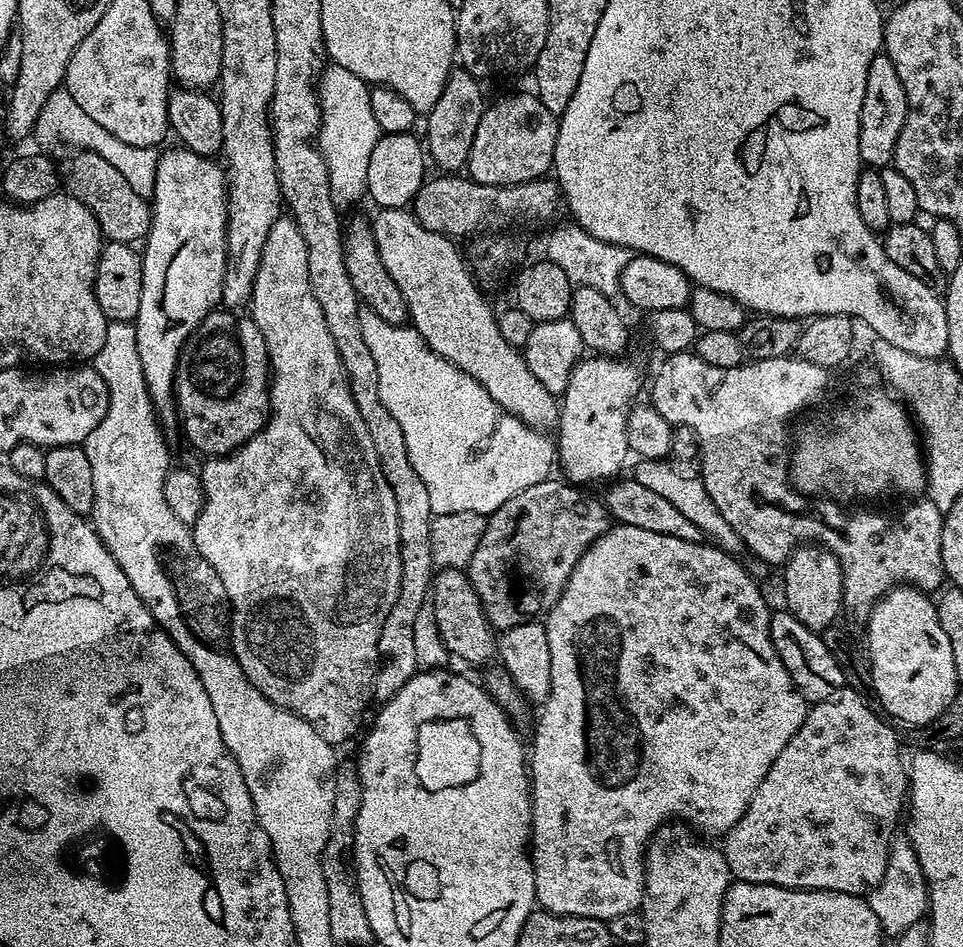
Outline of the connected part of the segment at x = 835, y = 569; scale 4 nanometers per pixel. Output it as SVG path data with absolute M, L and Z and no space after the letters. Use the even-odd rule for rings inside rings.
M801 546L788 557L783 565L784 571L784 600L786 610L802 622L810 630L823 634L827 628L837 623L836 615L841 615L844 607L844 575L838 558L828 548L823 546Z

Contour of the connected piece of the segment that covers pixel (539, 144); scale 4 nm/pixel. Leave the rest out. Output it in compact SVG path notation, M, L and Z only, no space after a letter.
M529 92L504 96L485 107L466 165L467 175L473 181L498 187L539 180L553 171L552 159L560 122L557 113L542 106L539 95Z

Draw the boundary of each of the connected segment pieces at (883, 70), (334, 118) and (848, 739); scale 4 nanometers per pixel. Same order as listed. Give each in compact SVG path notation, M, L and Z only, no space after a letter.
M883 54L876 56L874 62L870 62L870 74L866 76L866 98L862 98L858 134L858 154L867 167L882 169L892 164L894 146L898 146L898 136L902 134L907 113L906 86L902 86L894 62Z
M329 63L320 73L318 81L318 95L320 97L320 133L315 138L315 145L319 148L322 158L326 162L326 170L330 174L330 190L332 200L338 206L356 204L366 196L366 170L370 167L370 154L374 146L378 146L382 135L377 120L370 110L370 88L362 78L350 74L342 66Z
M841 694L830 700L815 701L809 707L798 734L794 734L794 738L790 738L790 742L786 744L786 750L782 750L782 754L778 754L778 758L774 758L774 766L770 766L770 770L766 774L766 778L762 778L758 790L754 790L754 798L750 798L750 806L746 806L746 814L742 814L742 818L738 818L738 822L722 840L722 851L728 863L728 871L736 880L745 880L755 884L773 884L783 888L830 890L851 896L864 896L882 882L883 875L886 874L892 837L898 828L896 819L899 816L901 819L902 809L905 807L906 797L910 792L910 781L906 771L906 760L900 757L900 740L896 737L895 730L891 728L893 725L875 707L872 709L860 696L863 695Z

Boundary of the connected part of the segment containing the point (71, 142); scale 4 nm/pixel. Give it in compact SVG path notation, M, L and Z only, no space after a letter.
M56 89L48 96L43 104L42 110L36 119L33 128L33 139L38 140L46 146L52 146L56 142L62 142L69 148L79 151L92 152L99 157L105 158L110 166L115 166L122 178L130 183L140 197L151 199L154 182L157 178L157 162L159 160L159 149L157 147L129 146L126 142L119 141L114 134L99 126L80 106L74 98L70 97L67 89Z

